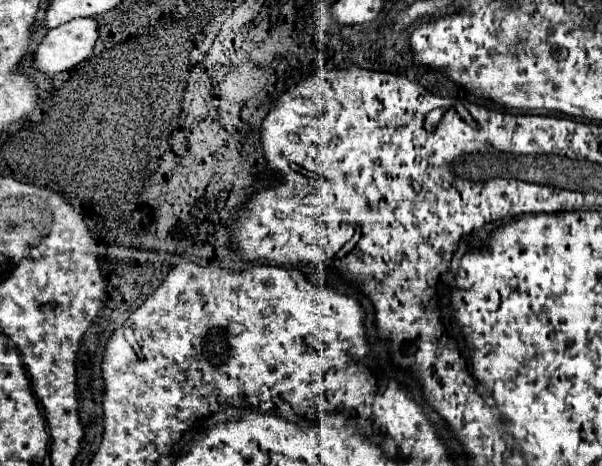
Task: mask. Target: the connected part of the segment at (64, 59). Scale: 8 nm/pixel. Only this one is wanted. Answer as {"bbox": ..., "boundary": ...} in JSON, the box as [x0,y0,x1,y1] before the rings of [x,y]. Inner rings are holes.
{"bbox":[31,18,97,74],"boundary":[[[75,18],[49,30],[31,56],[31,66],[45,74],[71,70],[83,62],[97,40],[97,22],[93,18]]]}

